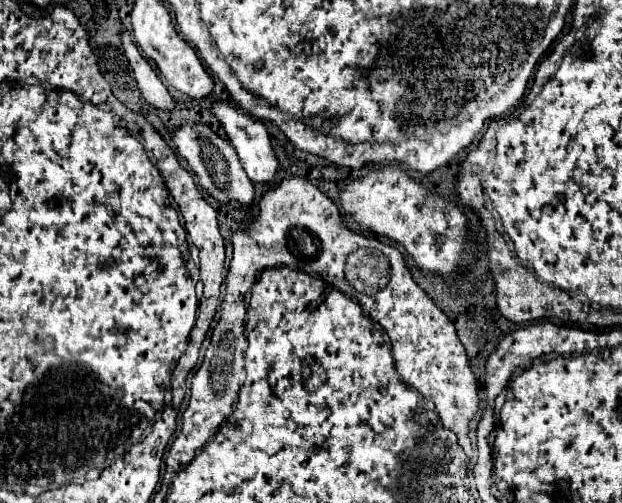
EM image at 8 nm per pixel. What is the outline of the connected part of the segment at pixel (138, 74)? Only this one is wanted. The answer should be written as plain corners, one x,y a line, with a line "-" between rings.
126,31
122,33
122,47
124,47
124,53
126,53
132,69
134,69
134,77
138,81
142,97
158,109
174,109
174,99
170,97
168,89
162,85
162,81
158,79
158,75
150,67
150,63
140,55
130,33
126,33

